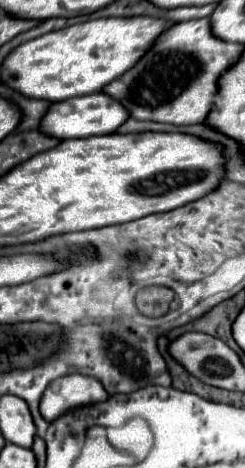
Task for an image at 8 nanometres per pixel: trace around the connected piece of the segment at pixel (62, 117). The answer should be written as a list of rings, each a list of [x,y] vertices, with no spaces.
[[[95,93],[95,95],[83,95],[75,99],[65,99],[63,103],[51,103],[47,113],[43,115],[39,127],[43,135],[55,137],[55,139],[75,139],[75,137],[93,137],[93,135],[107,135],[115,133],[119,125],[125,123],[127,111],[119,107],[119,103],[113,103],[109,95]]]

